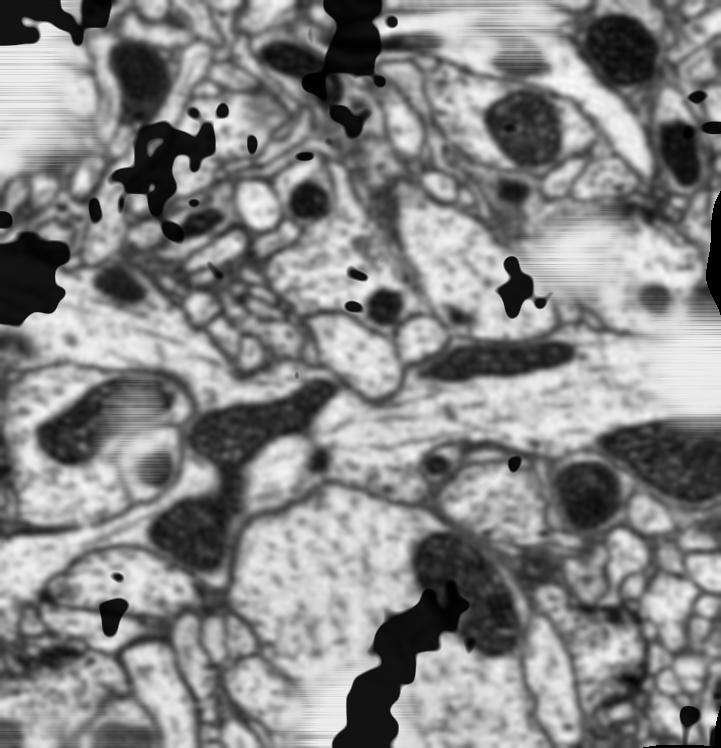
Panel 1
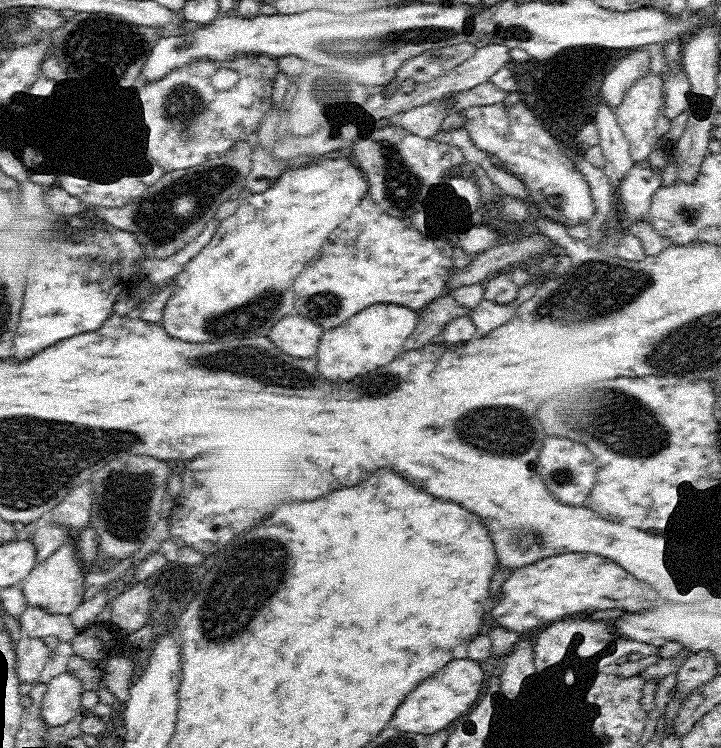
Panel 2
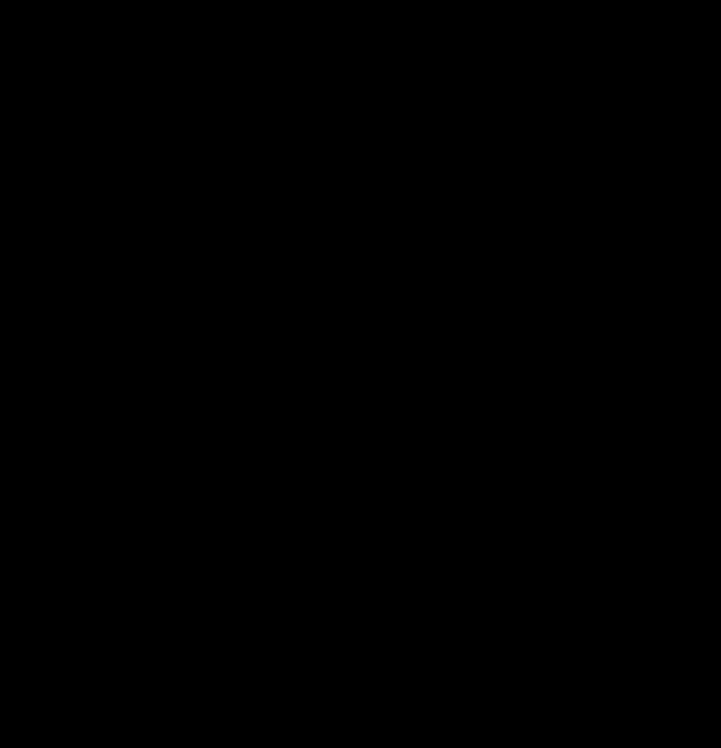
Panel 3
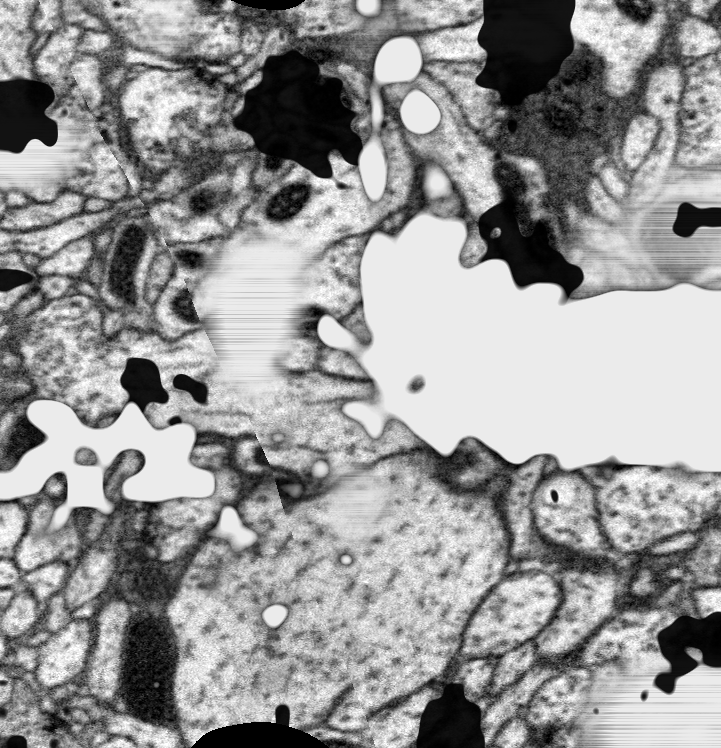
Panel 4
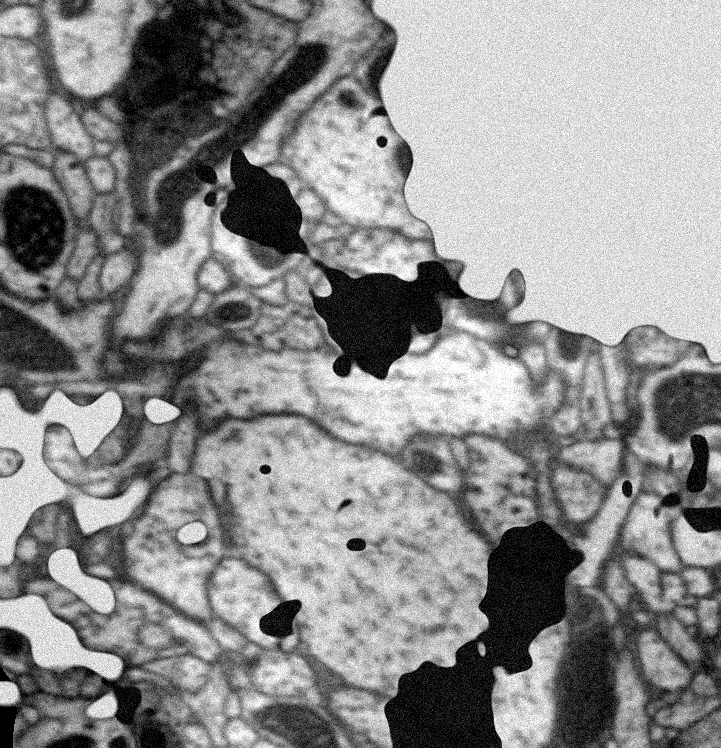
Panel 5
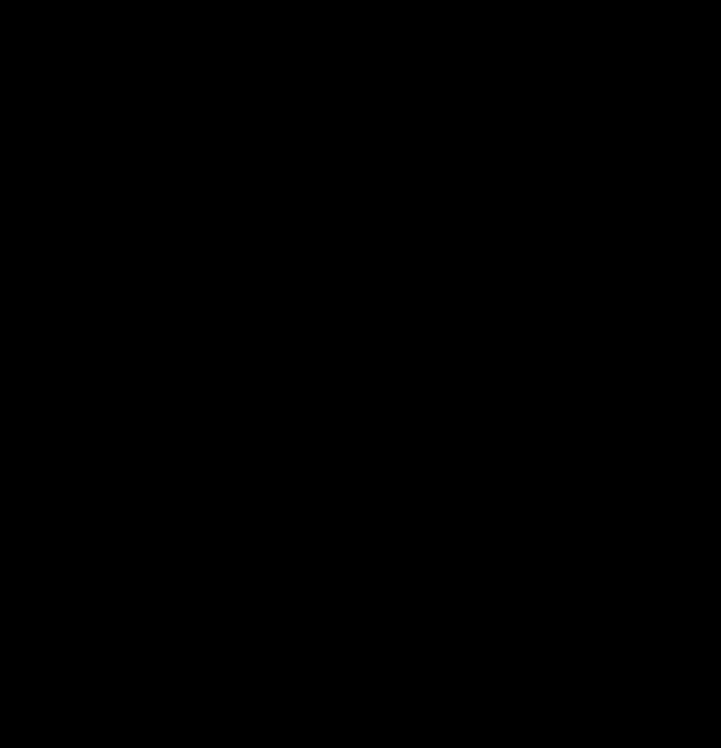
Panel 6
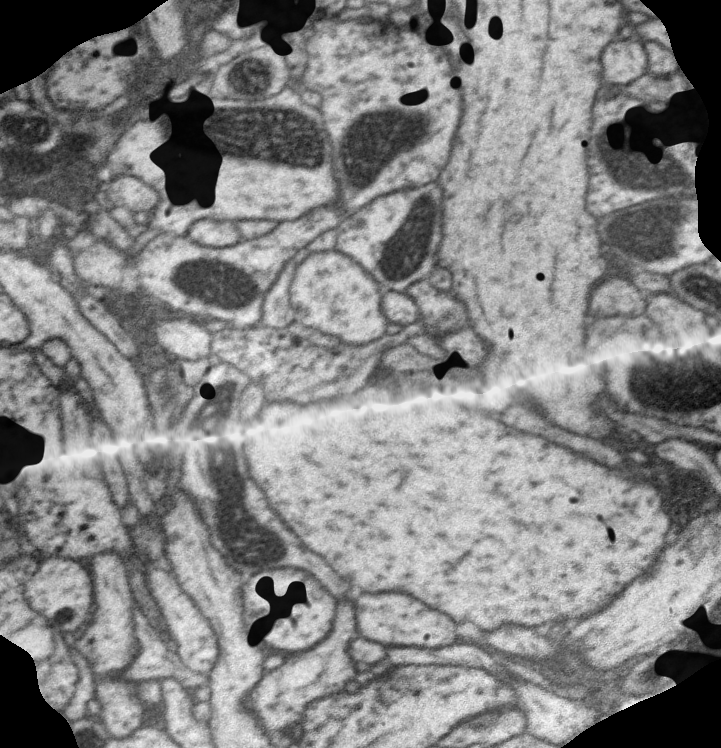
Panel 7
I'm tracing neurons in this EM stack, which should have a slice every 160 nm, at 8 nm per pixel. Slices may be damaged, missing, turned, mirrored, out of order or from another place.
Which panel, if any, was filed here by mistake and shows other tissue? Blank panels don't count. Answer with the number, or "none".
none

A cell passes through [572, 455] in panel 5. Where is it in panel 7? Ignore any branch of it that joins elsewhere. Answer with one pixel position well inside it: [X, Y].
[617, 296]

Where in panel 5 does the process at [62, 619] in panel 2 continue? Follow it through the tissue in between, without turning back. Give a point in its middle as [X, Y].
[643, 574]

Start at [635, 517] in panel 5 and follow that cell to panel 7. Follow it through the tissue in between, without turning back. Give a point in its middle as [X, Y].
[682, 326]

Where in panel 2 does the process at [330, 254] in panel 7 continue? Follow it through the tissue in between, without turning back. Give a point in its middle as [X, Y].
[377, 334]

